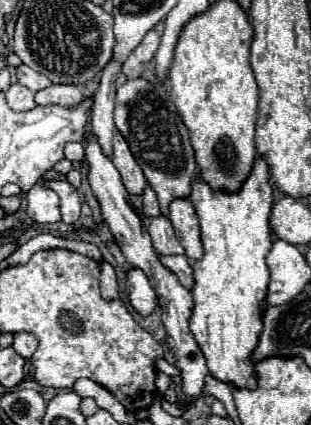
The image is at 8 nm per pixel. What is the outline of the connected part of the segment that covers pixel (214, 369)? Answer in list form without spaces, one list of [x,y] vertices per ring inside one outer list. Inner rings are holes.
[[[258,157],[238,193],[212,191],[200,179],[192,185],[190,193],[204,243],[204,257],[192,263],[196,285],[192,289],[194,313],[190,317],[190,331],[206,357],[210,373],[224,383],[230,381],[236,387],[248,389],[256,387],[254,363],[248,361],[248,353],[252,353],[256,337],[260,337],[260,309],[270,279],[266,255],[272,247],[268,217],[274,197],[268,181],[268,165]]]

